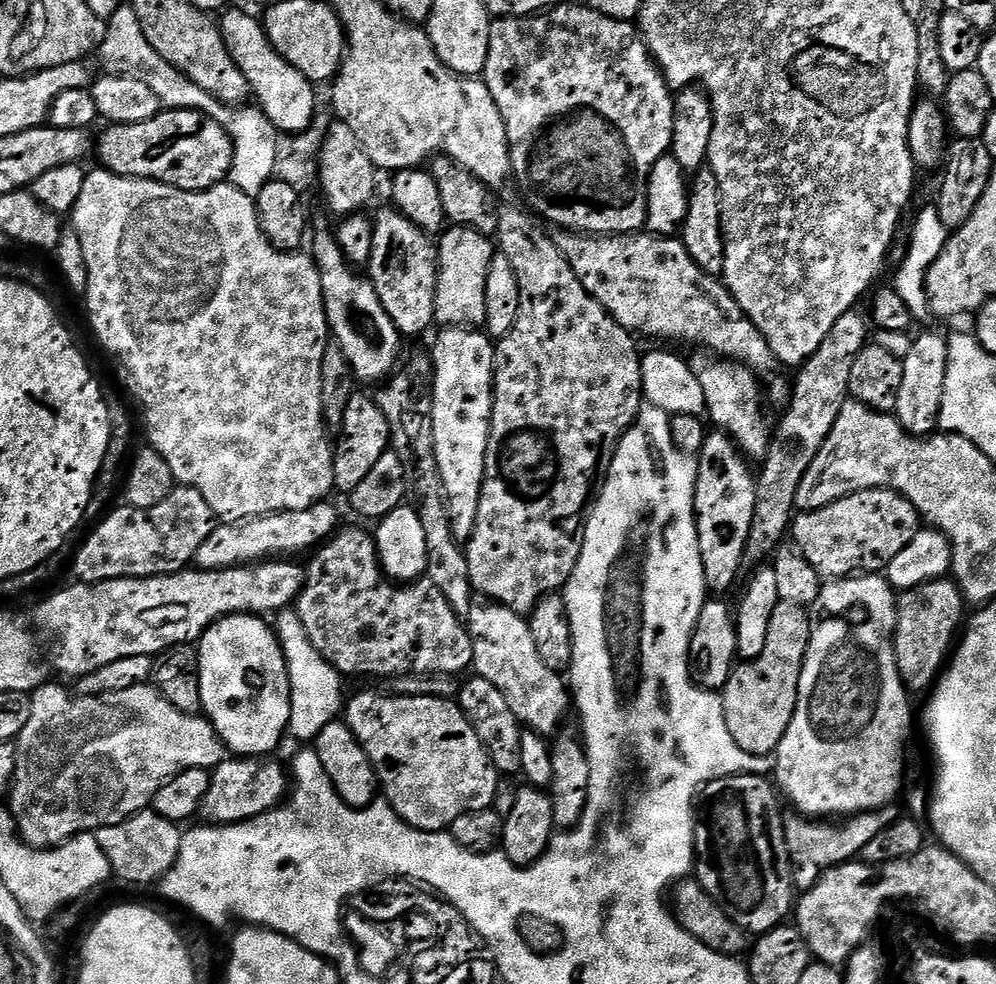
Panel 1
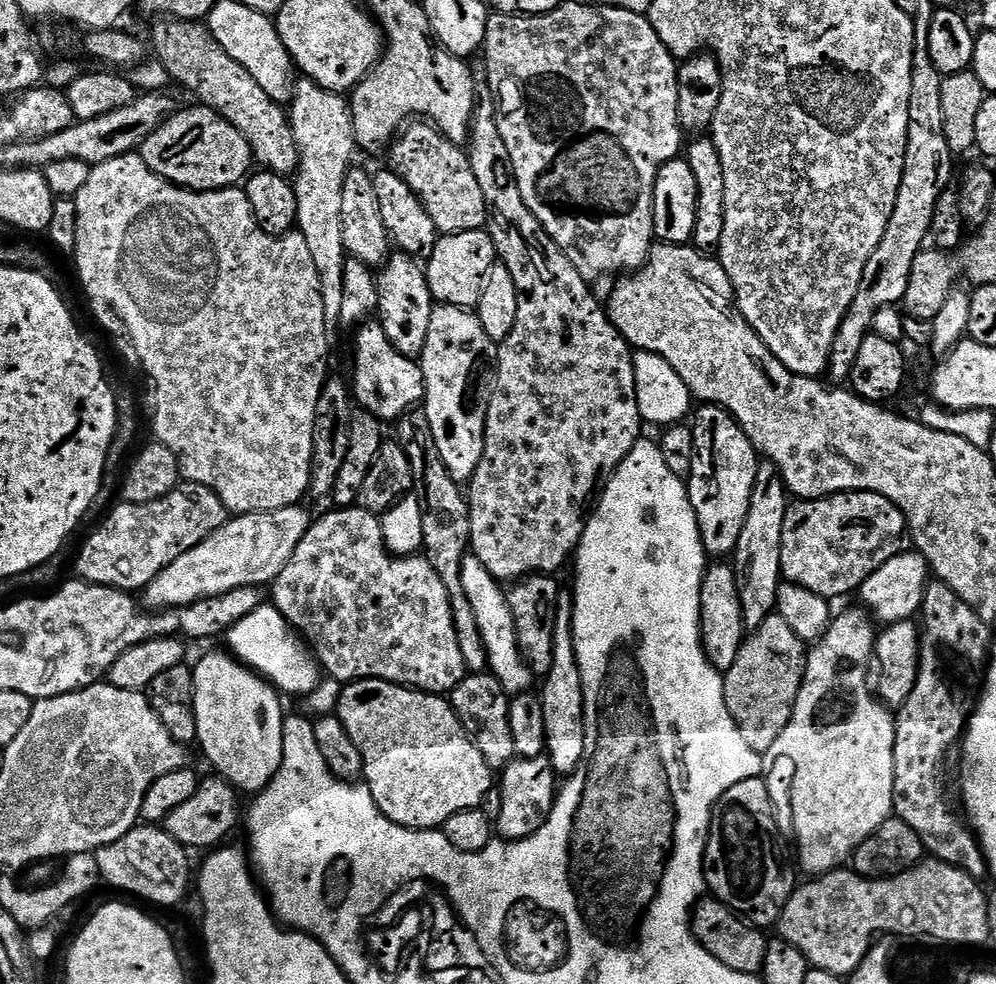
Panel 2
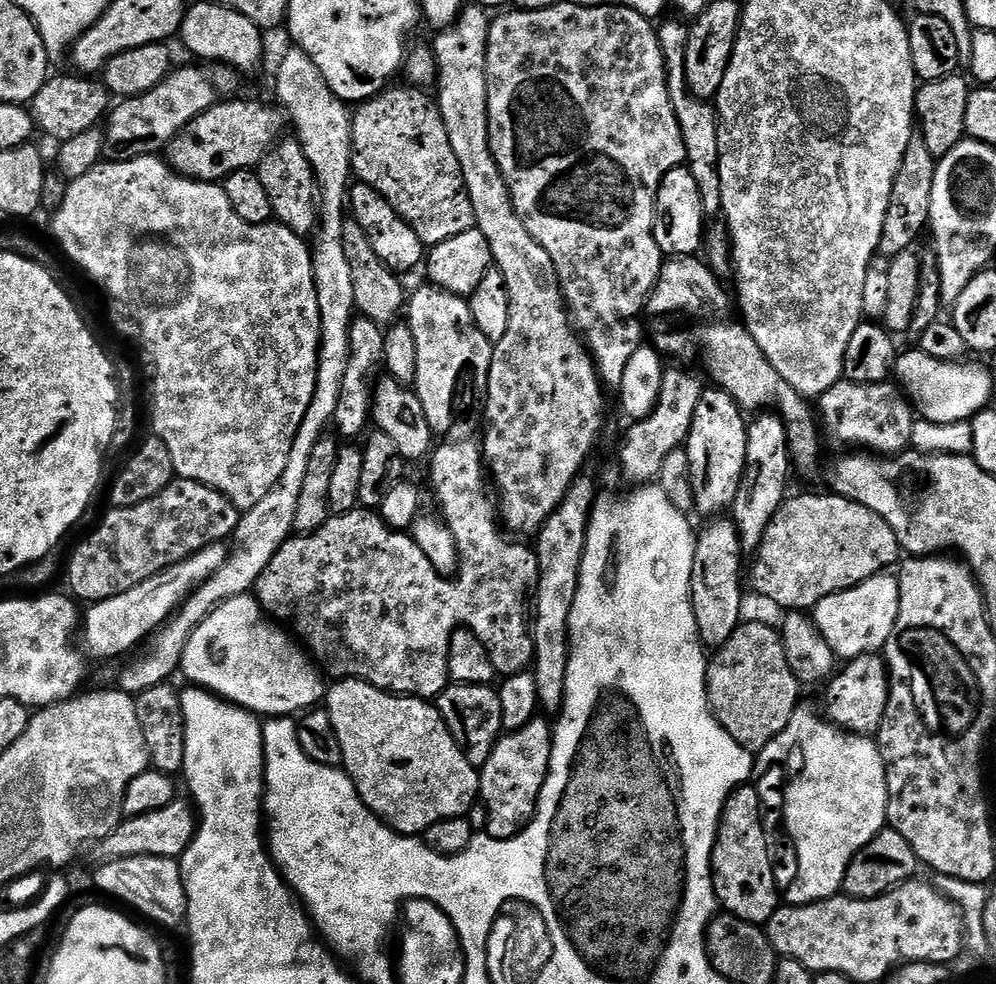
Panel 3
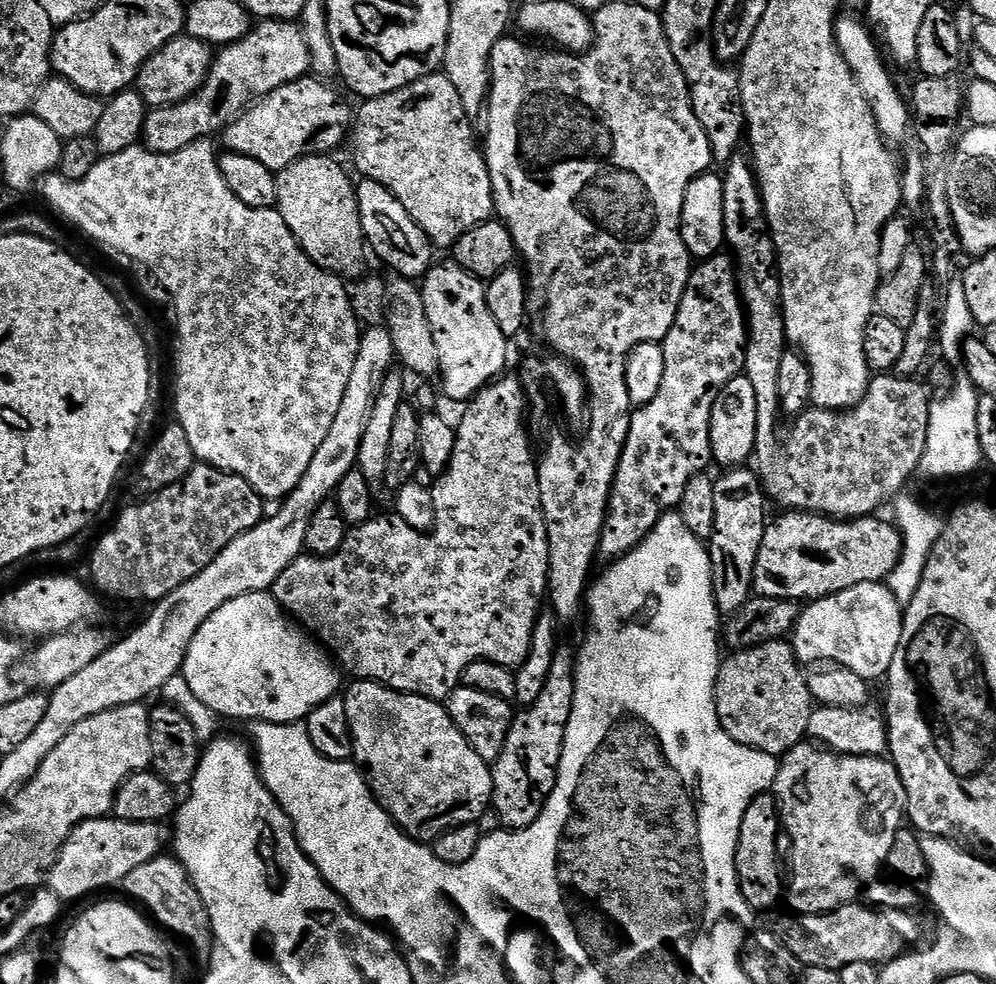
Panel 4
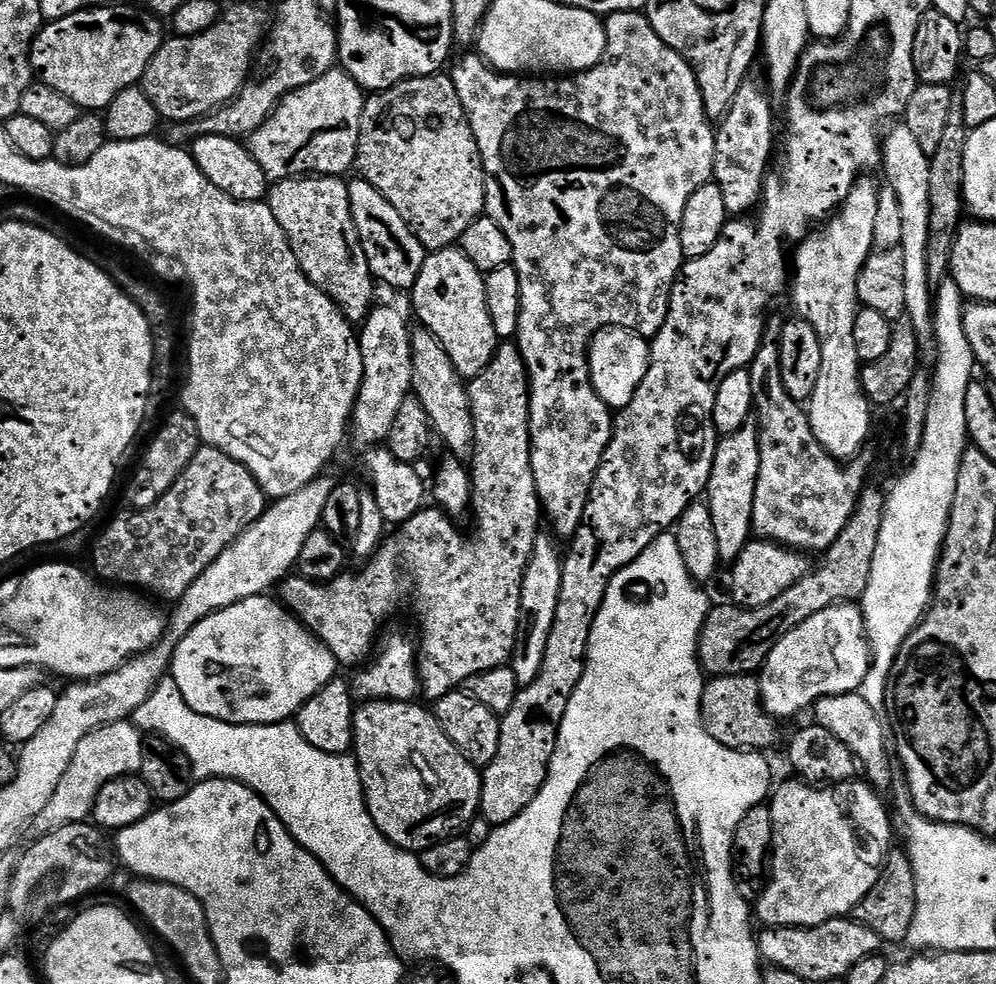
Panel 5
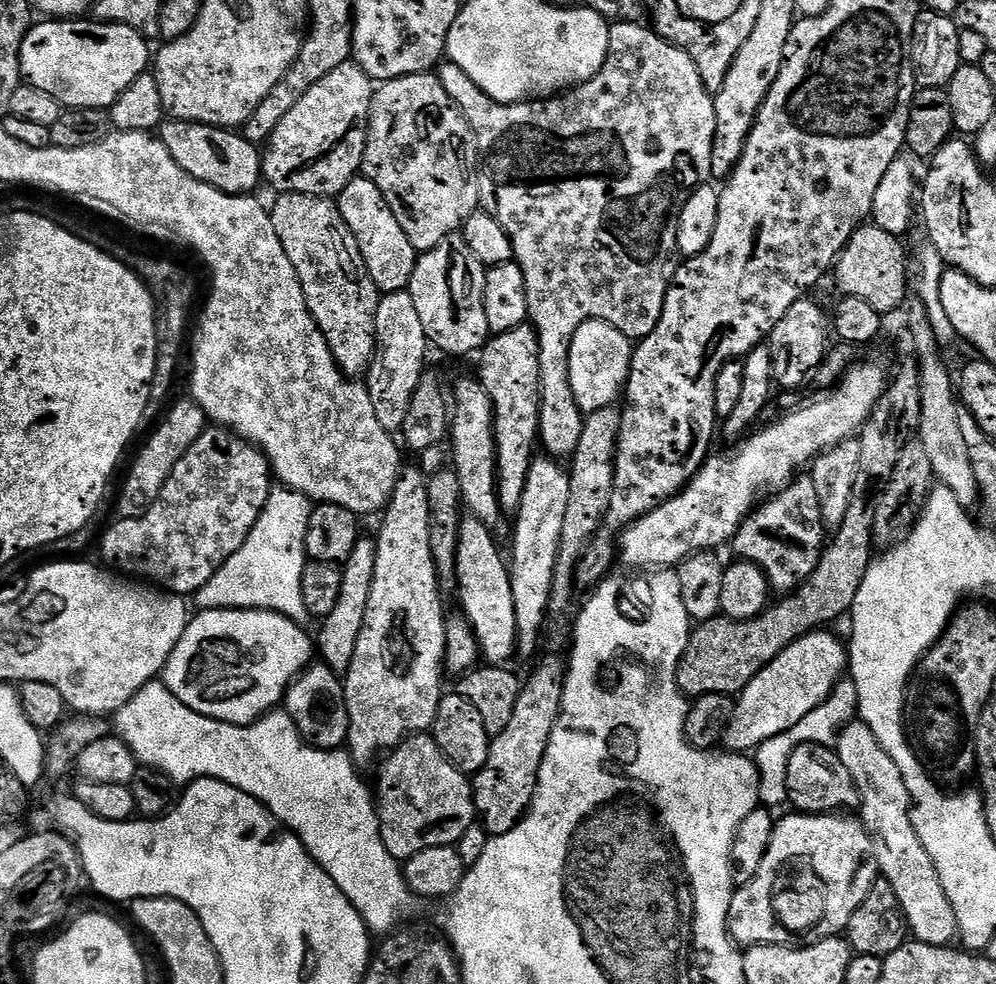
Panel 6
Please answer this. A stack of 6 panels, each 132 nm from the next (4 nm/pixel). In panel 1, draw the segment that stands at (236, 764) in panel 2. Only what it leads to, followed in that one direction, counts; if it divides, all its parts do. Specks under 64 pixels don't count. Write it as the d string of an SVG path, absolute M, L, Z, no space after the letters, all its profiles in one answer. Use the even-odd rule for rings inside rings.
M243 612L237 616L223 616L220 621L206 629L203 636L198 641L198 653L200 661L200 696L203 715L211 721L219 733L220 739L224 742L224 747L229 753L235 754L240 758L268 758L273 755L272 752L280 744L280 739L286 736L288 732L288 723L290 722L290 678L288 677L288 662L284 657L284 648L280 644L280 637L276 634L276 629L267 619L261 618L256 614Z

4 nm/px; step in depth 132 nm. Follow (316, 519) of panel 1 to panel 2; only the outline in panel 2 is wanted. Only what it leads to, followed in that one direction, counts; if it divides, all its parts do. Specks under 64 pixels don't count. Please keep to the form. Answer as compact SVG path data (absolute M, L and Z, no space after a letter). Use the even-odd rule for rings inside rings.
M300 504L282 510L233 515L222 527L214 530L206 542L198 542L198 546L186 550L182 558L174 558L174 562L170 562L170 566L166 566L166 570L143 589L143 603L152 610L185 608L187 604L221 596L242 586L260 588L271 585L278 574L282 574L286 562L290 562L294 550L298 550L298 542L306 538L313 519L313 513L308 513Z

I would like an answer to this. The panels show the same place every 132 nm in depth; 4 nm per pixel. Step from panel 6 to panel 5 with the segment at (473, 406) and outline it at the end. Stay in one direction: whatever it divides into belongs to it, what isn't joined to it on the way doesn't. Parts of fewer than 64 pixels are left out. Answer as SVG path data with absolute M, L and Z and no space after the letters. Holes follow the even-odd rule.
M423 326L412 328L412 392L425 407L431 431L444 439L449 453L461 458L473 451L476 435L472 420L472 403L468 397L465 381L456 373L450 354L434 338L434 334Z

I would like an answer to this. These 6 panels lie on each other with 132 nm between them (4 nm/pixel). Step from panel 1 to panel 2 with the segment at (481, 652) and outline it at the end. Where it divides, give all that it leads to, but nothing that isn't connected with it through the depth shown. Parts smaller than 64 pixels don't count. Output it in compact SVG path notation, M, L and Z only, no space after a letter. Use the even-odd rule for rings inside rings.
M469 554L463 560L462 586L465 587L466 596L473 607L474 618L477 619L478 632L487 654L487 669L502 682L502 688L509 694L529 693L533 689L532 684L536 682L536 677L525 663L517 644L513 611L510 610L507 593L501 590L501 583L493 578L476 556Z

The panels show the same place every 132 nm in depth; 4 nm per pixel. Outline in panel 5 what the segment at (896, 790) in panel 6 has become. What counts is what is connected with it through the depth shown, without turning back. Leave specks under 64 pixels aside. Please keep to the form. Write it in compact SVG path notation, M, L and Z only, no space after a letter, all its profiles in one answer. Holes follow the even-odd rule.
M848 693L817 700L812 707L813 721L817 727L830 730L838 742L842 742L856 755L866 776L868 772L867 779L873 788L885 790L892 784L892 764L888 761L890 740L884 737L884 726L875 708L863 696L861 693Z

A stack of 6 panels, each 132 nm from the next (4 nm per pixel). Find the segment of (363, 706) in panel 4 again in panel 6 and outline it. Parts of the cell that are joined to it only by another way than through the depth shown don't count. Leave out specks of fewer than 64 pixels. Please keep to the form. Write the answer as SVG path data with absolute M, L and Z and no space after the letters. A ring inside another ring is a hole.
M417 734L408 737L397 748L391 749L383 757L384 765L380 768L380 777L376 780L376 788L374 784L374 803L380 818L380 837L386 846L388 853L398 861L409 860L414 854L418 854L422 850L430 850L430 846L454 846L462 838L462 834L466 834L466 830L470 830L472 824L477 823L476 801L472 799L472 780L465 773L462 773L450 763L442 754L442 750L436 744L436 740L430 734Z

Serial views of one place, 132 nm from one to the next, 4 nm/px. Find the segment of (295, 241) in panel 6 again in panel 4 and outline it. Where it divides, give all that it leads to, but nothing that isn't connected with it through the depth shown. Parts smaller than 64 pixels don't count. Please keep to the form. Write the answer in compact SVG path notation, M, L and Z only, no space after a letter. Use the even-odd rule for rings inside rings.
M328 154L303 156L301 160L295 160L293 164L276 173L276 207L279 208L286 226L290 226L300 249L318 267L334 276L349 278L348 276L359 270L360 263L364 260L366 241L356 201L354 180L344 173L344 168L338 161L332 159L336 158Z

